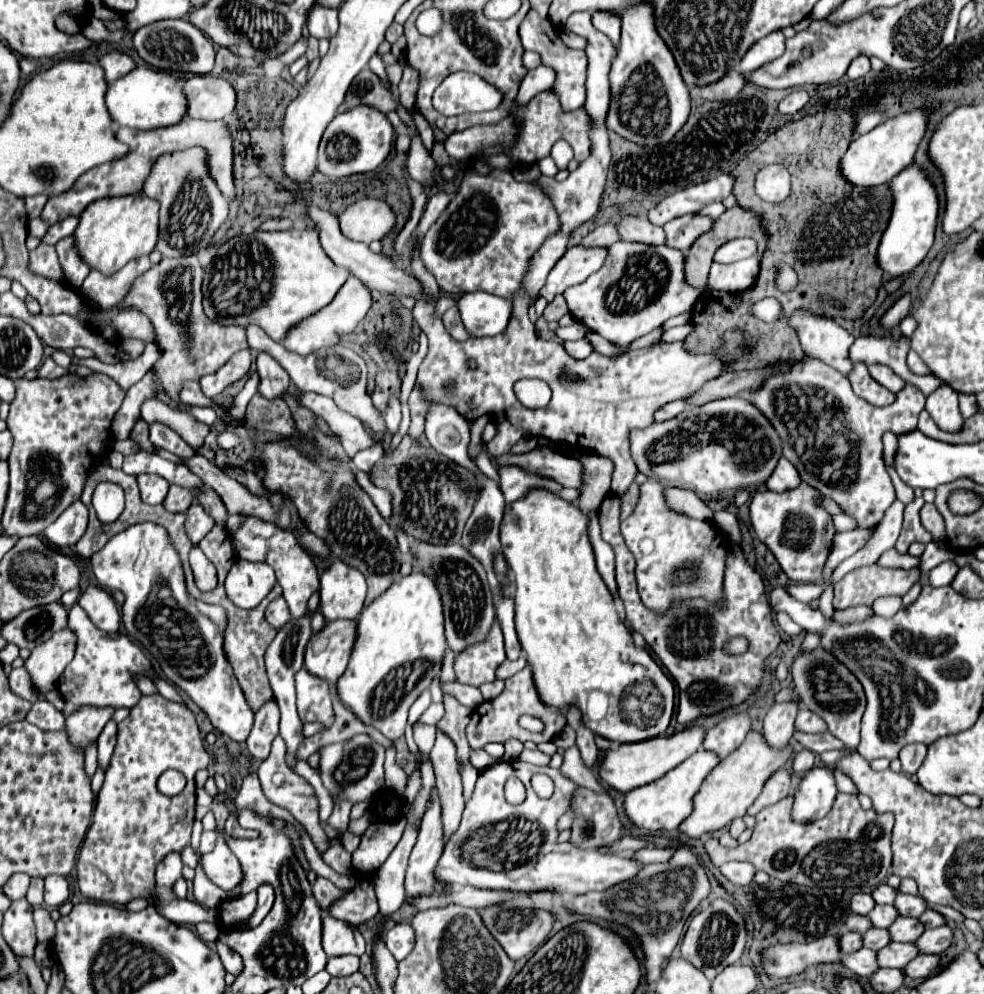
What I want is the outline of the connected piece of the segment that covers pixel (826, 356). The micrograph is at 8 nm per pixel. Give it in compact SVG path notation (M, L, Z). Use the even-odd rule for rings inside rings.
M803 310L791 314L789 324L797 328L803 352L809 358L819 358L845 376L851 372L853 362L849 360L849 348L855 338L845 328L833 320L817 318Z

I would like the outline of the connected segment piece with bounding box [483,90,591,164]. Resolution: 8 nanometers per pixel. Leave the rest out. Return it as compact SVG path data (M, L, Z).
M547 90L547 92L541 92L539 96L535 96L527 106L521 108L521 112L517 112L521 122L523 122L523 132L519 134L519 142L515 146L513 152L503 152L501 148L491 148L491 150L485 150L483 156L489 156L489 154L509 154L513 158L515 164L523 162L523 164L533 164L545 156L549 156L551 152L551 146L563 138L571 144L571 148L575 150L575 160L577 162L583 162L589 154L591 154L591 142L589 142L589 116L585 112L585 108L579 108L575 112L563 112L561 106L559 106L559 100L557 96Z

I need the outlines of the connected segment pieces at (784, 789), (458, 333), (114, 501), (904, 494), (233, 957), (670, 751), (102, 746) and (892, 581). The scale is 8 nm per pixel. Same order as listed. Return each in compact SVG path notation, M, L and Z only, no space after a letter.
M777 770L773 772L773 776L769 776L763 792L759 794L759 798L753 802L753 806L747 810L747 814L755 816L759 810L763 810L765 806L771 806L779 800L783 800L785 796L791 794L791 786L793 786L793 774L789 770Z
M457 308L447 310L447 312L443 314L443 322L445 322L447 332L449 332L449 334L451 334L455 340L467 340L467 338L469 338L467 330L465 330L465 328L463 328L463 324L461 324L459 310L457 310Z
M103 482L94 490L92 506L100 522L111 524L119 518L125 508L124 491L117 484Z
M889 468L889 474L891 474L891 480L895 484L895 490L897 490L897 498L903 502L903 504L909 504L913 500L913 488L909 488L907 484L903 484L897 476L897 472L893 468Z
M217 940L217 952L221 956L221 962L225 966L225 970L233 976L239 976L239 972L243 970L243 960L239 954L235 954L233 950L229 950L229 946L225 946L223 942Z
M691 726L679 734L673 734L669 738L657 736L651 740L635 742L635 744L619 744L615 748L609 748L599 764L599 776L603 782L607 782L613 790L625 794L637 786L645 786L653 780L659 780L663 774L685 762L691 754L695 754L701 748L705 730L699 726Z
M109 720L105 724L105 728L103 728L103 732L97 738L97 746L99 746L99 766L107 768L109 758L111 758L113 748L115 748L115 742L117 742L117 722L115 720Z
M871 564L859 568L859 572L849 572L841 582L837 582L833 608L845 610L849 606L871 606L881 596L905 596L913 584L921 578L919 568L883 568Z

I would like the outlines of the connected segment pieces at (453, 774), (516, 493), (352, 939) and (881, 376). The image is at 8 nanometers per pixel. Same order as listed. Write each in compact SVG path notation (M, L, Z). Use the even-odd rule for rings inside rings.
M437 730L435 746L431 750L431 758L433 758L441 806L443 806L443 830L447 840L461 822L465 800L463 800L463 784L457 764L455 742L449 736L443 736L443 732L439 730Z
M515 466L499 468L499 474L501 474L501 492L503 492L507 504L521 500L523 496L527 496L527 492L531 492L535 488L543 488L549 492L557 492L561 488L557 482L551 482L541 476L531 476Z
M333 916L323 918L323 948L325 954L331 956L361 956L365 952L365 938L361 936L357 942L357 928L343 924L343 920L335 920ZM361 944L361 948L357 948Z
M873 364L873 366L869 366L869 374L871 374L871 378L877 380L881 386L885 386L885 380L901 380L899 376L893 374L891 368L881 366L881 364Z

